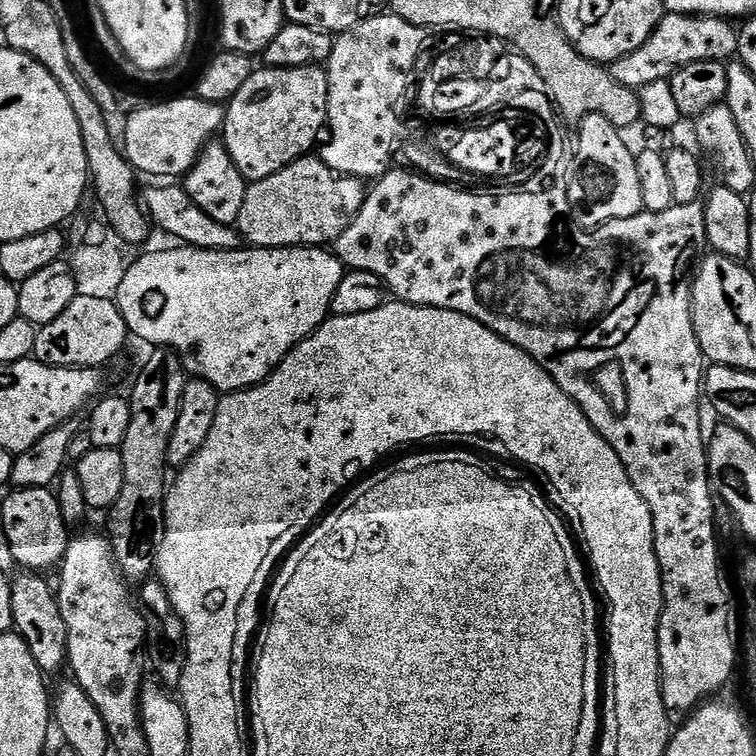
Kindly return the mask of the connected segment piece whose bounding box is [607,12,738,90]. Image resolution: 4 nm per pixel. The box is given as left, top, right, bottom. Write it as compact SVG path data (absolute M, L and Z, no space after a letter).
M670 12L660 17L650 38L646 38L638 50L607 65L608 73L618 86L639 90L642 86L650 86L650 82L671 80L678 70L682 70L682 66L690 66L690 62L728 62L736 55L737 31L737 25L722 16L687 16Z

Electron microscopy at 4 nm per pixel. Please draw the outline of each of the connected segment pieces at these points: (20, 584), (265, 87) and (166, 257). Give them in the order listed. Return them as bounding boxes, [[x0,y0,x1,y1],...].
[[10,570,68,674],[222,66,328,182],[115,246,345,394]]

